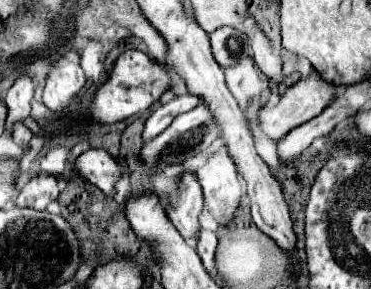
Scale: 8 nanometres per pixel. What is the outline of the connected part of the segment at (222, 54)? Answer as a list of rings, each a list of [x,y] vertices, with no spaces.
[[[218,29],[210,35],[212,55],[220,67],[232,67],[240,59],[250,55],[248,39],[244,33],[236,33],[236,29]]]

